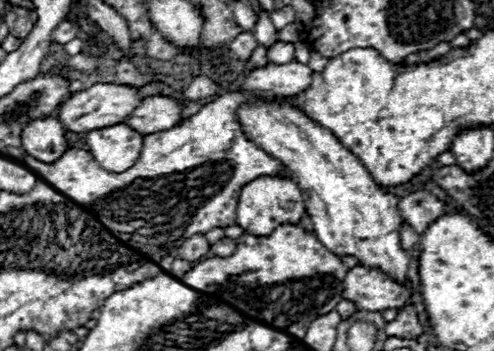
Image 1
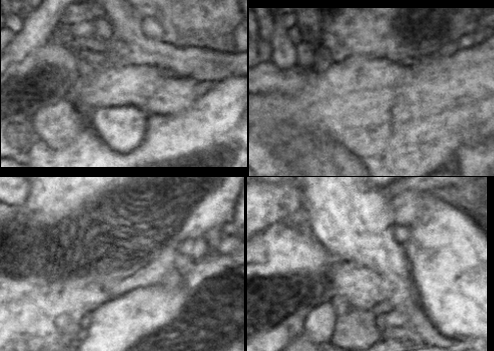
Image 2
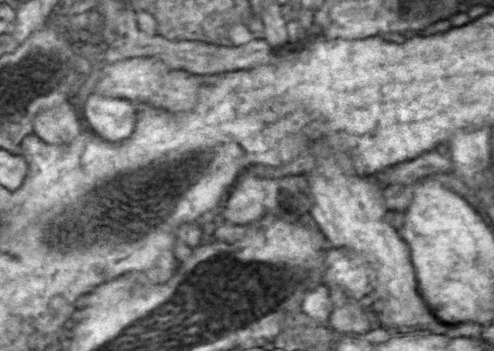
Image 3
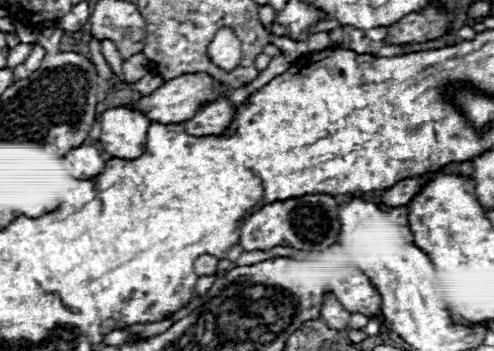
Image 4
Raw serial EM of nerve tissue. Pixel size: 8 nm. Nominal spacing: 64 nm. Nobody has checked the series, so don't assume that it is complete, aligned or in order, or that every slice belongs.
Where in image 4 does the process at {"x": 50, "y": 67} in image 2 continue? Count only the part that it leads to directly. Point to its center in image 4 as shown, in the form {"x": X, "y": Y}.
{"x": 36, "y": 121}

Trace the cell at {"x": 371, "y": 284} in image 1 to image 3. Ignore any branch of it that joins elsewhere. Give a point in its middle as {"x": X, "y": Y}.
{"x": 342, "y": 268}

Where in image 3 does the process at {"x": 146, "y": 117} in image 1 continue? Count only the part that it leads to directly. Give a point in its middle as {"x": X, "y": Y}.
{"x": 179, "y": 91}

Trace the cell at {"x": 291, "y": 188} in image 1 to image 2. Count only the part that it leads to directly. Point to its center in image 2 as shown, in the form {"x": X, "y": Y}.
{"x": 258, "y": 205}

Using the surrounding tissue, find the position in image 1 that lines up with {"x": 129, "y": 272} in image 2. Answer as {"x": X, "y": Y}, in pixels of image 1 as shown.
{"x": 138, "y": 263}

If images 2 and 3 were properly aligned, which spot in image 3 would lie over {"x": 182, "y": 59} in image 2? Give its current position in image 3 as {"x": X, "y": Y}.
{"x": 175, "y": 52}

